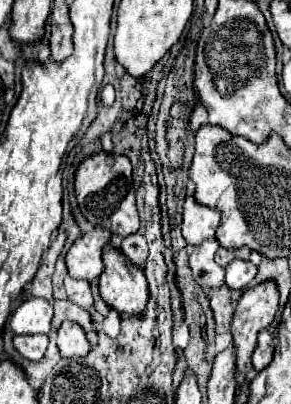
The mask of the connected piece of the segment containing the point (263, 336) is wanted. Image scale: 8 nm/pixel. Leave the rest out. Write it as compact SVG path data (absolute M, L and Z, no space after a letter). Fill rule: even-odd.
M264 329L264 331L260 331L258 345L256 345L254 353L252 353L252 365L254 365L254 369L256 371L262 371L272 361L272 355L274 355L274 339Z

